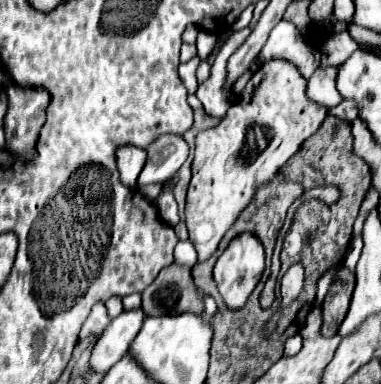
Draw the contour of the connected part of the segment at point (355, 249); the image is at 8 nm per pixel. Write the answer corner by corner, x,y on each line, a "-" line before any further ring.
361,235
354,237
344,260
344,266
347,267
352,272
355,272
355,268
361,256
362,249
363,240

